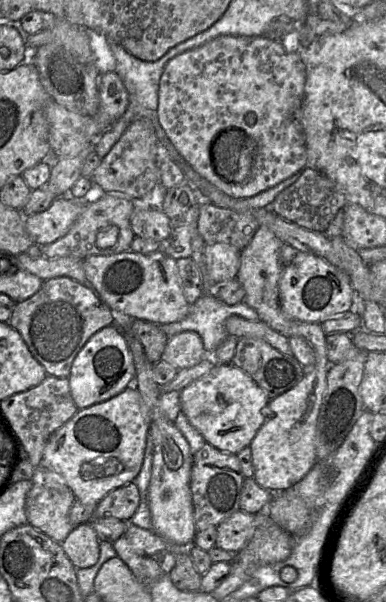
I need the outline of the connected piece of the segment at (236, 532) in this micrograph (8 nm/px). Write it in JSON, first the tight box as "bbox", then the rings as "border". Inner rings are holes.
{"bbox":[215,511,255,553],"border":[[[236,511],[216,527],[215,546],[230,553],[238,553],[252,538],[254,521],[255,515]]]}

